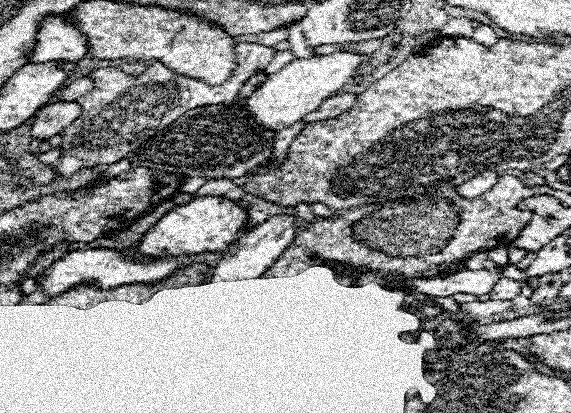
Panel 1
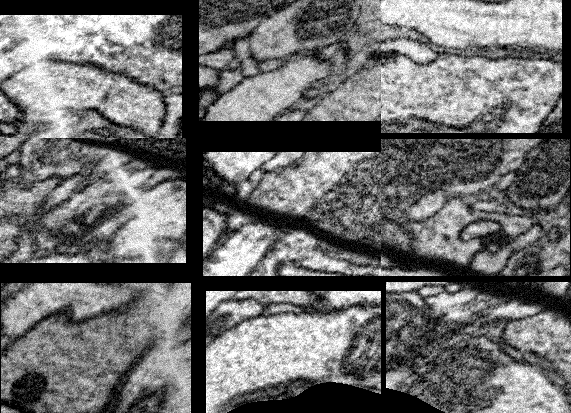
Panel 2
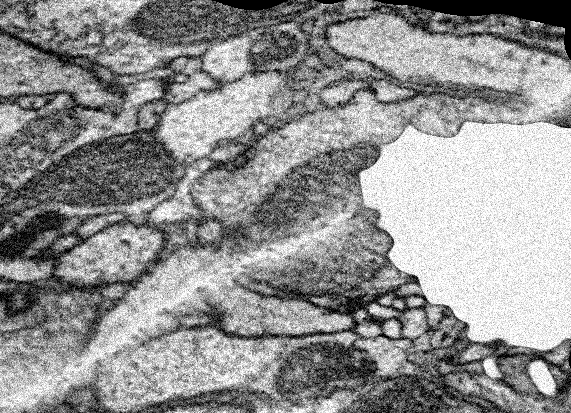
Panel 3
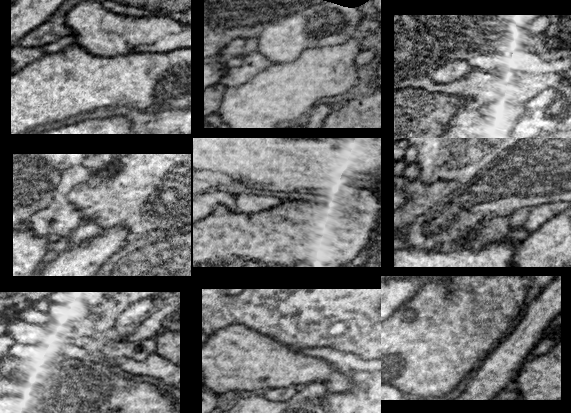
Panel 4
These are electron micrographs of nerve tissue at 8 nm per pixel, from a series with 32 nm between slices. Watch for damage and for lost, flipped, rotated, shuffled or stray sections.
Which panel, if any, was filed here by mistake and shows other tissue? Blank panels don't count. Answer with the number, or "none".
none

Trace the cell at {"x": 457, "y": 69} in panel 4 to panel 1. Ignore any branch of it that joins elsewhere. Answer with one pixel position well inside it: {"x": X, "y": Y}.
{"x": 483, "y": 183}

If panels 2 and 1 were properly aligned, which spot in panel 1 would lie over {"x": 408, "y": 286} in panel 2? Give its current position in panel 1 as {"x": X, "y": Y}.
{"x": 440, "y": 291}

